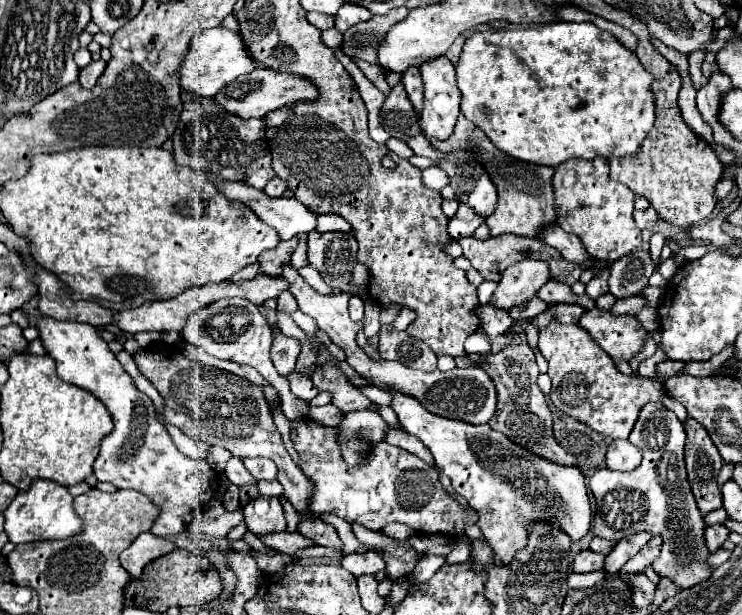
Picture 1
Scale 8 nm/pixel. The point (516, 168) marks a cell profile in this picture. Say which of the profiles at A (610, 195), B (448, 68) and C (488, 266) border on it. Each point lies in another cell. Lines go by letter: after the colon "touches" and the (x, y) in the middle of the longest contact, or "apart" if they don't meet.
A: touches (554, 195)
B: touches (454, 127)
C: touches (516, 235)

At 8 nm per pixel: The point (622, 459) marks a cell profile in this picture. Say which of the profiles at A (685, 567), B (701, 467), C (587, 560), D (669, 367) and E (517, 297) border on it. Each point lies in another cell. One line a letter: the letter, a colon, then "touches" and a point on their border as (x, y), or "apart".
A: touches (633, 468)
B: apart
C: apart
D: apart
E: apart

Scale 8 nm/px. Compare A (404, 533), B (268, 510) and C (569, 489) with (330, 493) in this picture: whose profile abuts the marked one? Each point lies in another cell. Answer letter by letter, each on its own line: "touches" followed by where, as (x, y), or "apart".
A: touches (402, 524)
B: apart
C: touches (475, 512)

